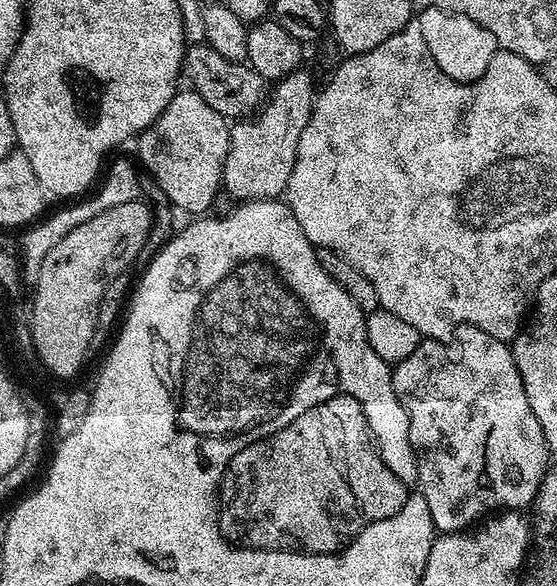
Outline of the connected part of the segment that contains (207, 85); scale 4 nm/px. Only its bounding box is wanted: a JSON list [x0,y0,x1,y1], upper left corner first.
[182,43,269,119]

